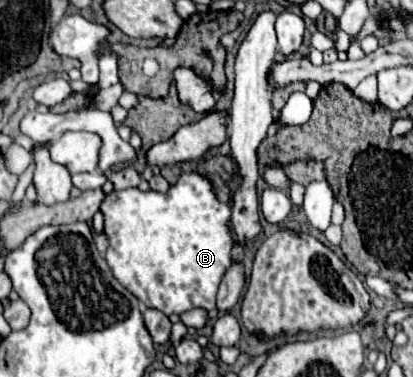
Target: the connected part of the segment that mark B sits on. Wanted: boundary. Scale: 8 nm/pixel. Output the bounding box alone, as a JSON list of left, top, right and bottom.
[100,173,232,315]

